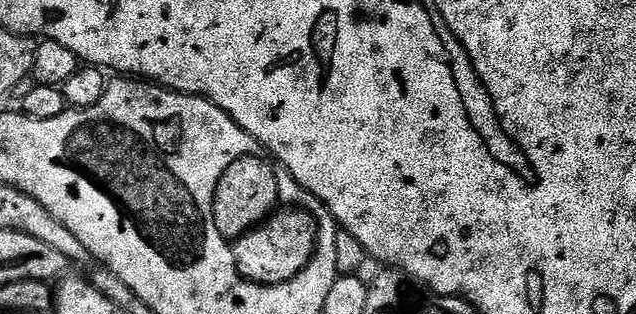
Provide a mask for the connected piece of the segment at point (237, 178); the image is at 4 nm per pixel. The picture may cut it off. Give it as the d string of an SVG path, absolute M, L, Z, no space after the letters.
M247 154L230 164L217 182L216 195L213 197L213 220L220 234L229 242L264 222L279 205L277 171L268 160L267 162L253 154Z

